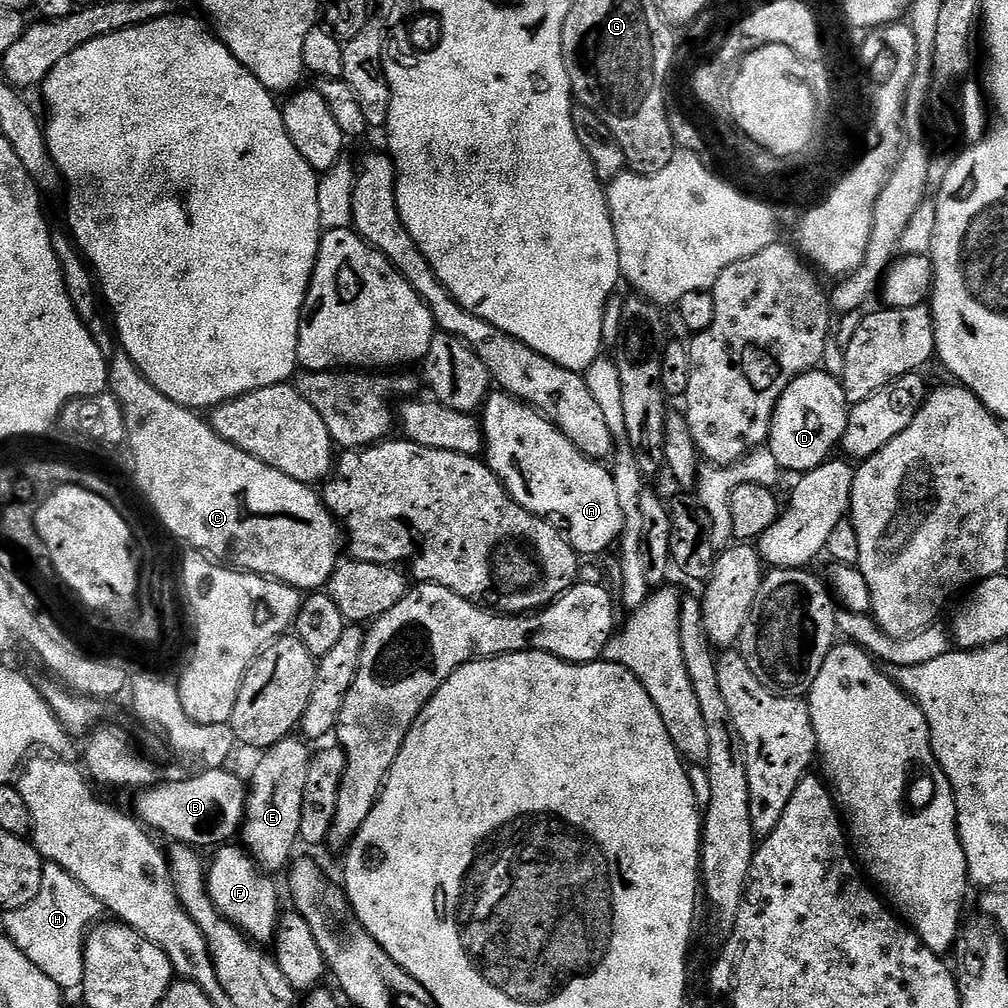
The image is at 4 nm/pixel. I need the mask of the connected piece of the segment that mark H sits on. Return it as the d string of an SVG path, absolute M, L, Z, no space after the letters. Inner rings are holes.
M45 863L42 890L30 906L3 913L3 935L34 962L61 990L79 989L84 983L84 940L90 929L101 919L102 905L62 866Z

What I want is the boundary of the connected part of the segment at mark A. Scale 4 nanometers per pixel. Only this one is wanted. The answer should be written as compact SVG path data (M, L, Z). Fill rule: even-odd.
M496 390L484 401L482 409L482 427L484 429L484 450L486 463L492 473L503 482L504 488L526 510L536 516L542 516L559 526L567 536L572 549L584 558L596 558L608 547L615 545L624 534L624 515L618 502L618 493L614 490L614 478L611 471L601 461L592 460L552 421L546 419L530 404L517 400L503 390Z

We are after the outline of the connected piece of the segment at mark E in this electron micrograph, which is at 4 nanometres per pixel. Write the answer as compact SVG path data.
M293 734L263 749L259 753L260 761L252 772L252 784L250 780L247 785L242 844L259 868L269 874L277 874L284 867L287 869L293 863L292 851L298 848L302 826L302 794L306 794L306 777L310 775L310 762L314 755L313 749L307 746L299 735Z

